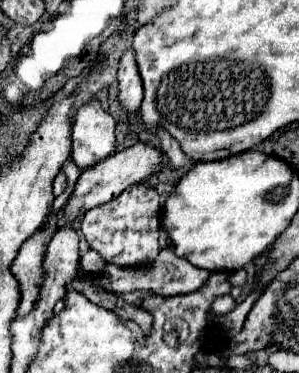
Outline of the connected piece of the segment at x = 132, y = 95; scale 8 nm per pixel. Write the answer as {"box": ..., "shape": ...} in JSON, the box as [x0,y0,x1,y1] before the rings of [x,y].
{"box":[118,48,142,112],"shape":[[[128,48],[120,56],[118,84],[120,84],[120,94],[118,94],[120,106],[126,112],[136,112],[142,104],[142,78],[140,78],[140,72],[138,72],[134,48]]]}

